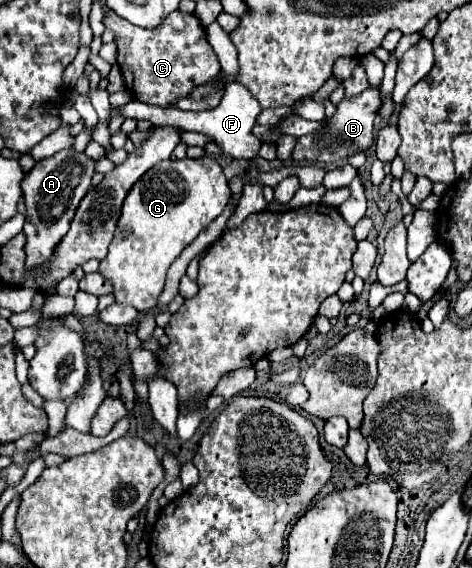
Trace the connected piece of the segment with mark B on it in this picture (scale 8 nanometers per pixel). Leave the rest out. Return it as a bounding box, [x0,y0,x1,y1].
[292,89,378,165]

